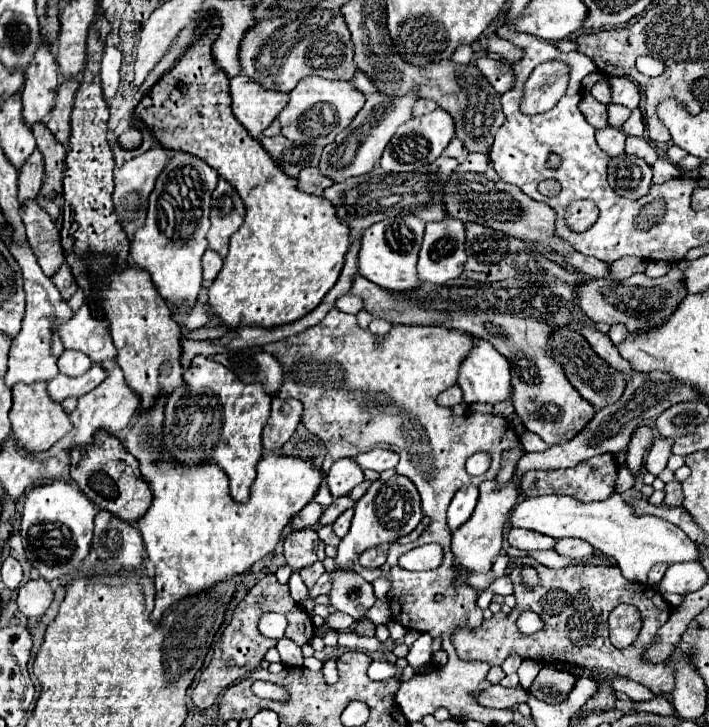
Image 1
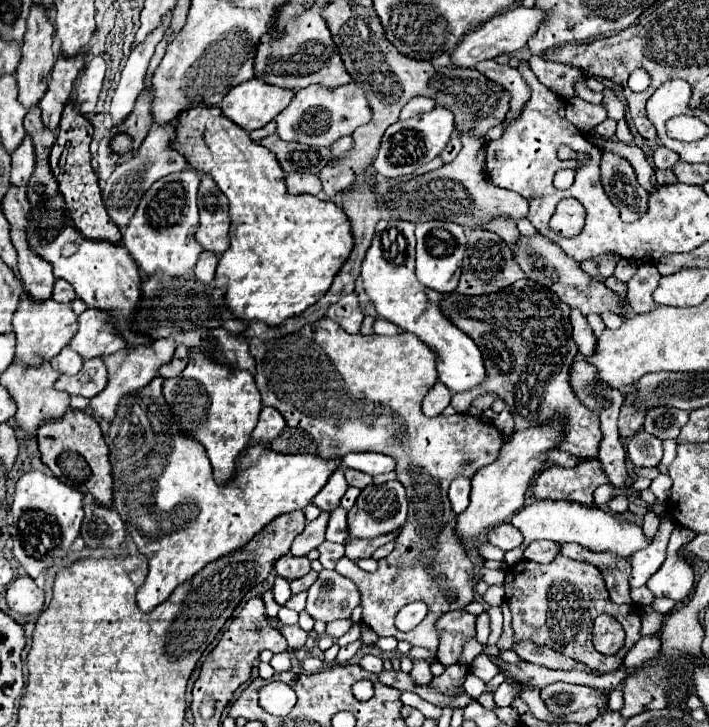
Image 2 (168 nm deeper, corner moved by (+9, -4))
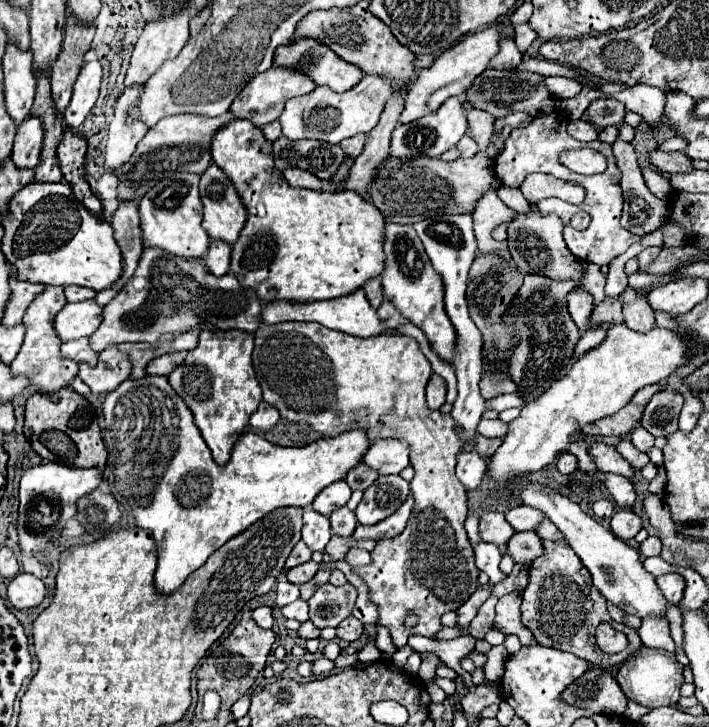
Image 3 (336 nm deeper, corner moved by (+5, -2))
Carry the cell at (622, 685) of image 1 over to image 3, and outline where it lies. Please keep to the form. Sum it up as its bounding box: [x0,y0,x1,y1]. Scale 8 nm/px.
[494,590,536,646]

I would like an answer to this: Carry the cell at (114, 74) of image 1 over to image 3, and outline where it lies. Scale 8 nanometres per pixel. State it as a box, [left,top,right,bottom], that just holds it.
[64,60,102,128]

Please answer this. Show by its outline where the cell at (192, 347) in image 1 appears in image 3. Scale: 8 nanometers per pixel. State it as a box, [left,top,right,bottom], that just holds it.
[146,352,188,376]

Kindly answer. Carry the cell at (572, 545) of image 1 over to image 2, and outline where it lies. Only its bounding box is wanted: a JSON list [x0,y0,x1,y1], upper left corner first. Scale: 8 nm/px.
[524,540,560,564]

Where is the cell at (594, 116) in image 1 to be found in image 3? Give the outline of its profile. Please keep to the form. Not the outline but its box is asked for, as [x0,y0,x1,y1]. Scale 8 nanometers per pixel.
[584,100,624,128]

